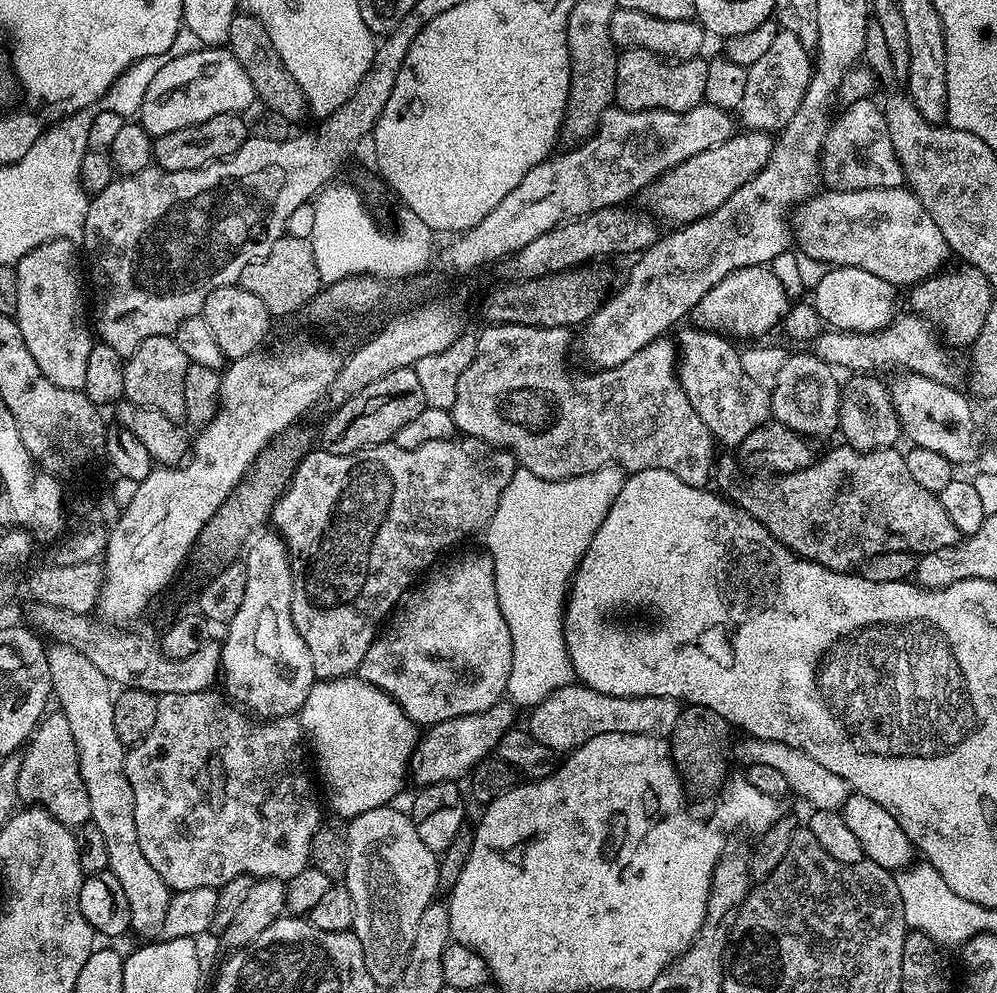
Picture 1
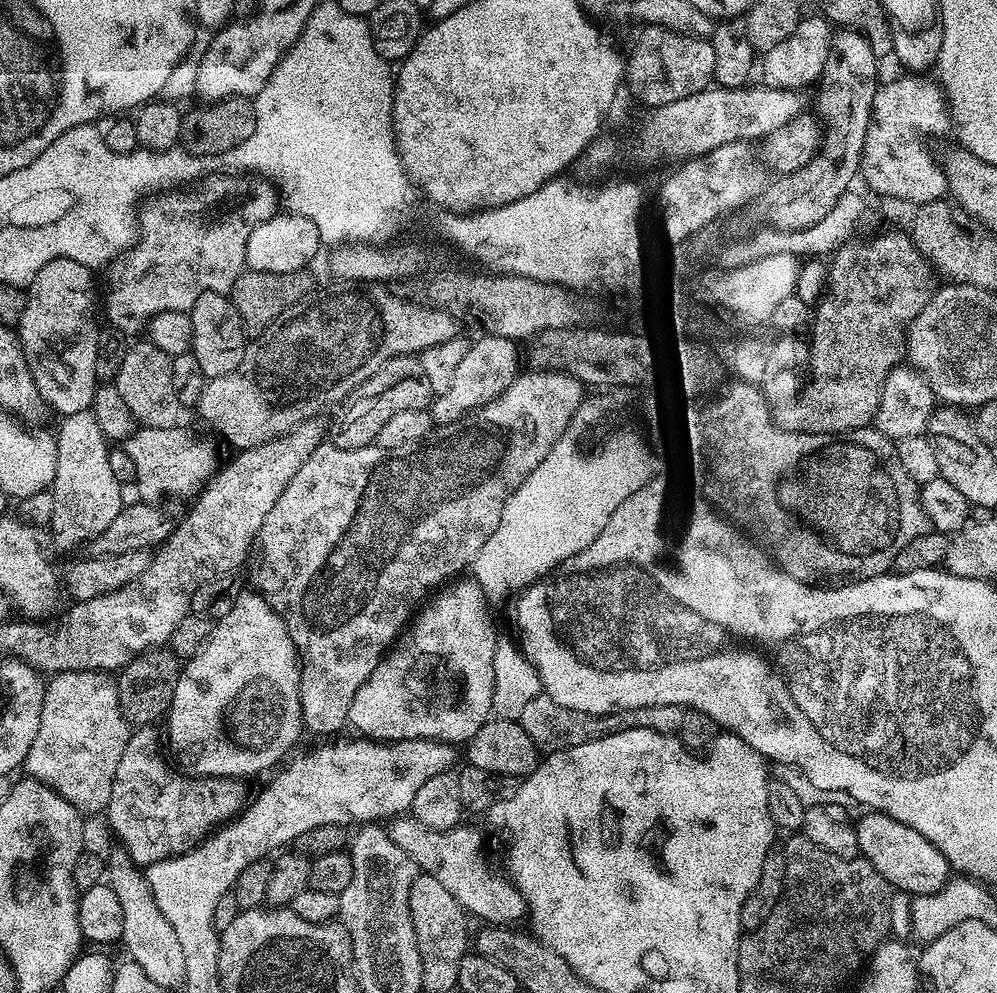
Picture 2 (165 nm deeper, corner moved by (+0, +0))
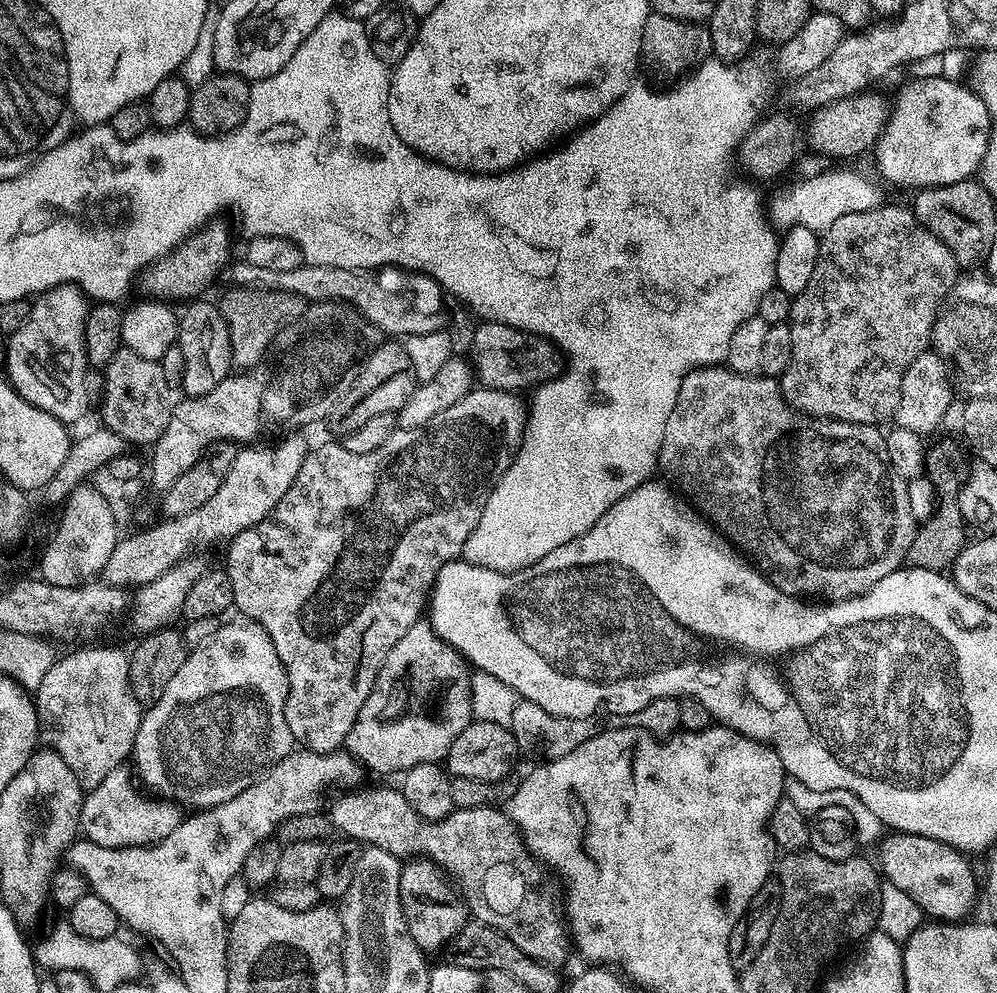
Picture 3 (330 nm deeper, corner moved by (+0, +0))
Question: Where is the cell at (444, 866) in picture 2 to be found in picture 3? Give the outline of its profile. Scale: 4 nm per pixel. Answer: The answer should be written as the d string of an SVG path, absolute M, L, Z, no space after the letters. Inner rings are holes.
M392 786L392 788L356 788L353 792L344 792L333 802L332 809L327 809L326 815L332 821L333 829L337 833L340 832L339 835L341 837L358 840L364 846L381 848L398 858L433 860L454 881L455 887L458 889L460 895L463 896L464 903L468 906L469 913L479 923L496 928L503 936L510 938L510 942L514 942L514 946L518 946L518 950L522 950L522 954L526 954L534 962L547 966L560 966L558 964L567 962L568 948L570 952L570 924L566 919L566 896L562 891L561 881L530 851L520 829L508 817L507 811L501 810L496 806L489 806L487 808L458 808L441 820L427 820L426 818L422 818L422 814L418 814L418 810L414 810L414 806L410 806L410 802L406 802L406 798L401 794L399 787Z

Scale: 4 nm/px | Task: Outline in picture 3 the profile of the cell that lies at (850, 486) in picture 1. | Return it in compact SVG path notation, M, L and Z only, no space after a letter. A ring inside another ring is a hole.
M705 366L688 372L682 382L682 390L678 390L678 402L670 414L670 422L666 422L666 434L662 434L662 446L660 447L660 455L658 457L659 471L661 468L661 470L669 476L667 479L674 485L675 491L679 493L683 499L687 500L729 544L739 549L774 587L778 590L782 590L782 594L797 598L819 598L824 602L848 600L852 596L861 596L863 592L869 592L874 585L878 582L882 582L882 578L886 578L886 574L896 572L902 567L905 561L907 561L910 542L914 542L914 534L918 527L918 521L910 510L910 497L907 494L907 483L892 469L891 464L888 463L888 455L886 454L886 446L884 445L885 433L881 431L879 427L870 424L851 424L850 422L842 422L841 420L829 420L822 416L811 416L806 412L800 412L799 409L793 407L784 399L784 393L780 391L779 379L773 378L773 380L771 380L770 377L764 375L765 374L753 374L747 376L741 372L735 372L734 369L727 366Z

